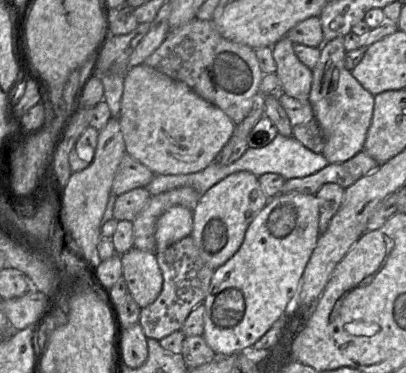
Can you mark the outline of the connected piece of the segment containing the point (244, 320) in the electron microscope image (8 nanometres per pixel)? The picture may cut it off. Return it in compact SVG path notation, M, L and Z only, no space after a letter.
M287 193L270 198L250 223L239 250L211 278L203 300L203 338L216 355L237 355L250 350L281 317L294 312L294 302L319 233L318 198Z

